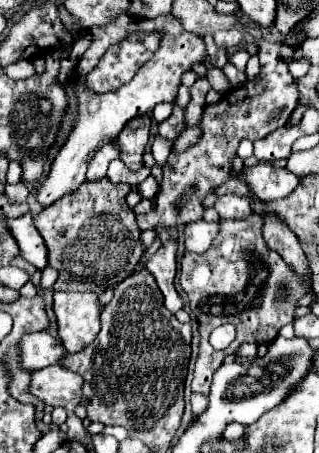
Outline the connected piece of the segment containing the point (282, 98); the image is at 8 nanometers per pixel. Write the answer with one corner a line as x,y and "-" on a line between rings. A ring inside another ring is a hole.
264,38
258,40
258,58
262,66
258,80
248,80
240,88
234,88
228,94
224,94
226,98
214,104
206,104
206,108
202,110
202,140
198,140
194,148
186,148
186,152
170,152
162,168
164,176
162,176
160,192
156,196
154,210
144,216
136,216
140,230
180,228
184,224
202,220
204,214
202,202
210,192
214,192
214,188
222,186
230,178
232,162
240,140
248,138
254,142
266,138
270,132
274,132
274,128
286,124
288,116
292,114
300,98
294,78
286,66
288,58
294,56
294,52
296,48
272,44
266,42
-
278,106
284,106
284,112
278,120
270,122
268,114

